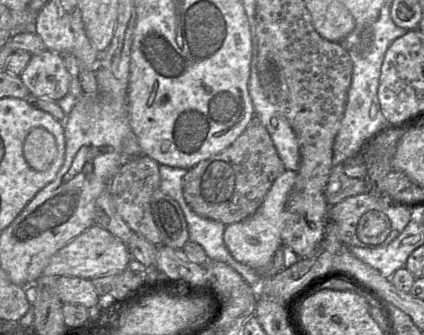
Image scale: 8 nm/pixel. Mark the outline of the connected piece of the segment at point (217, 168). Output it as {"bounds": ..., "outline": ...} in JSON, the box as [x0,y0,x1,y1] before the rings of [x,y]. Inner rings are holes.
{"bounds":[183,115,284,225],"outline":[[[254,115],[243,133],[230,146],[187,170],[183,179],[183,196],[190,208],[199,216],[229,225],[254,214],[264,201],[273,181],[284,170],[267,129],[260,118]]]}

